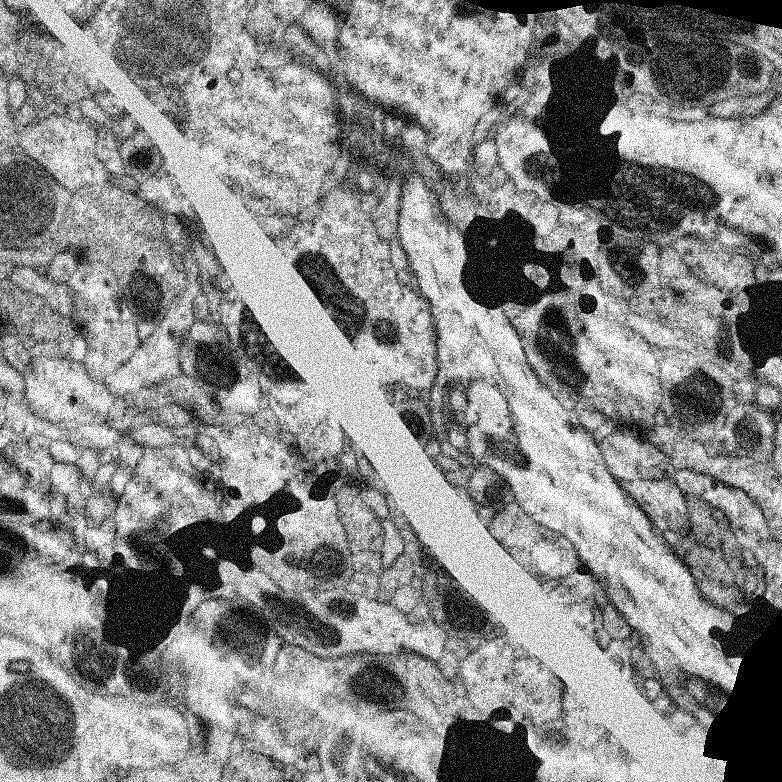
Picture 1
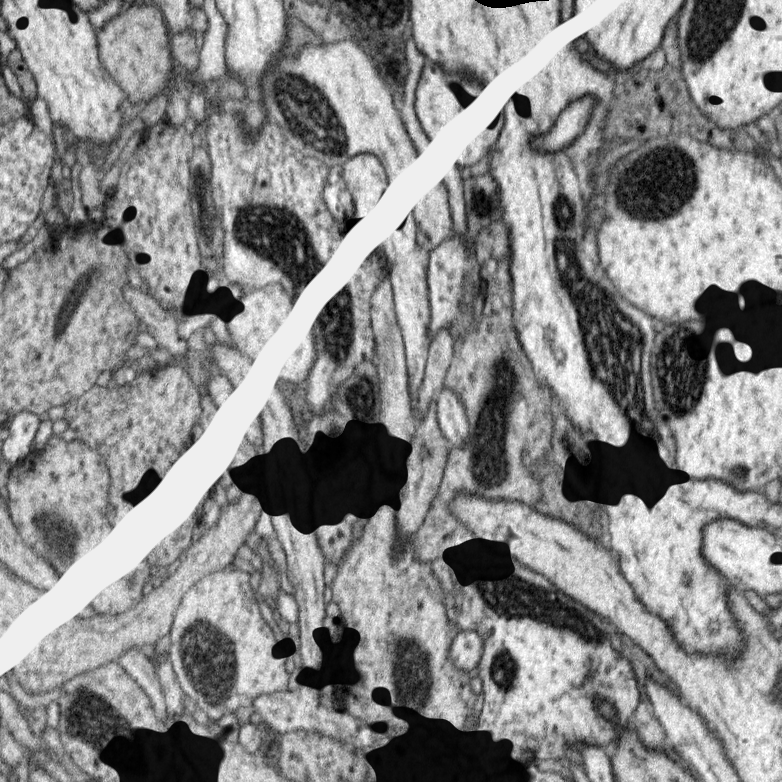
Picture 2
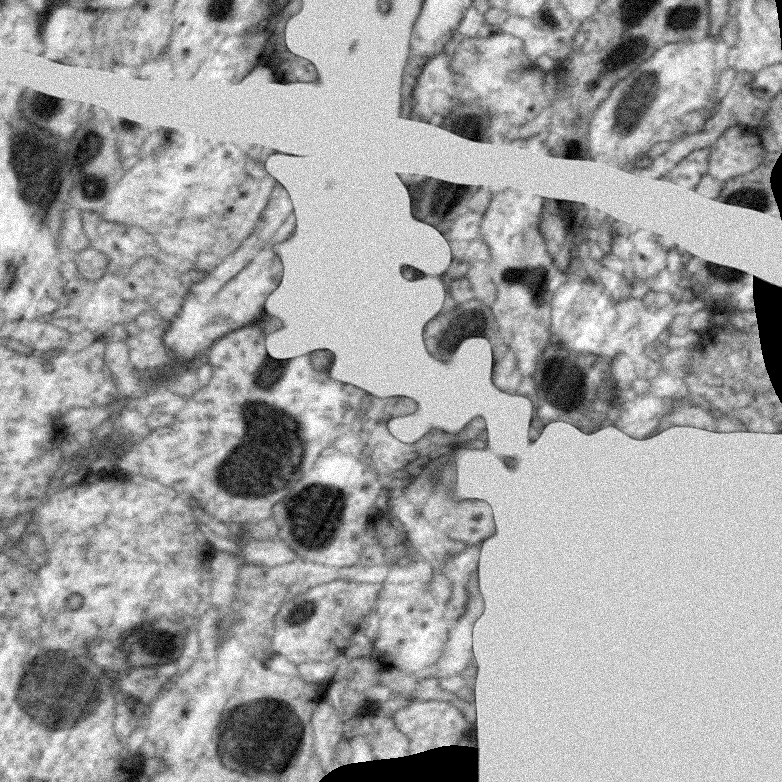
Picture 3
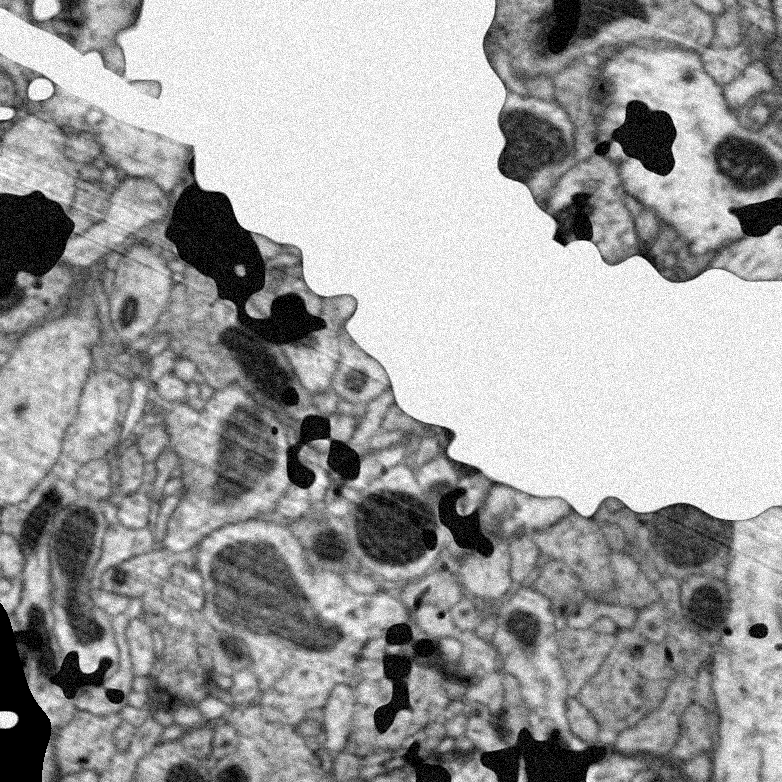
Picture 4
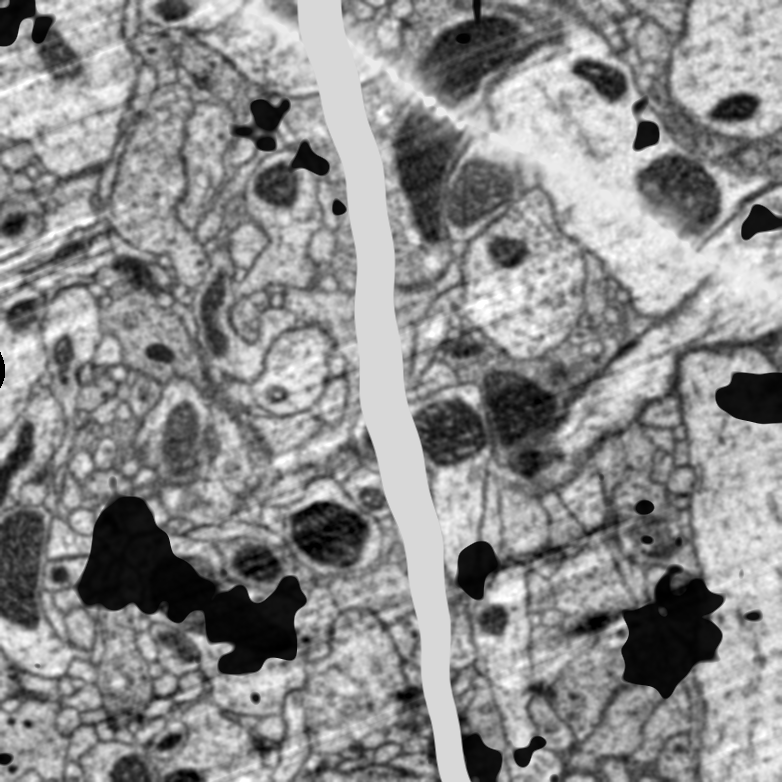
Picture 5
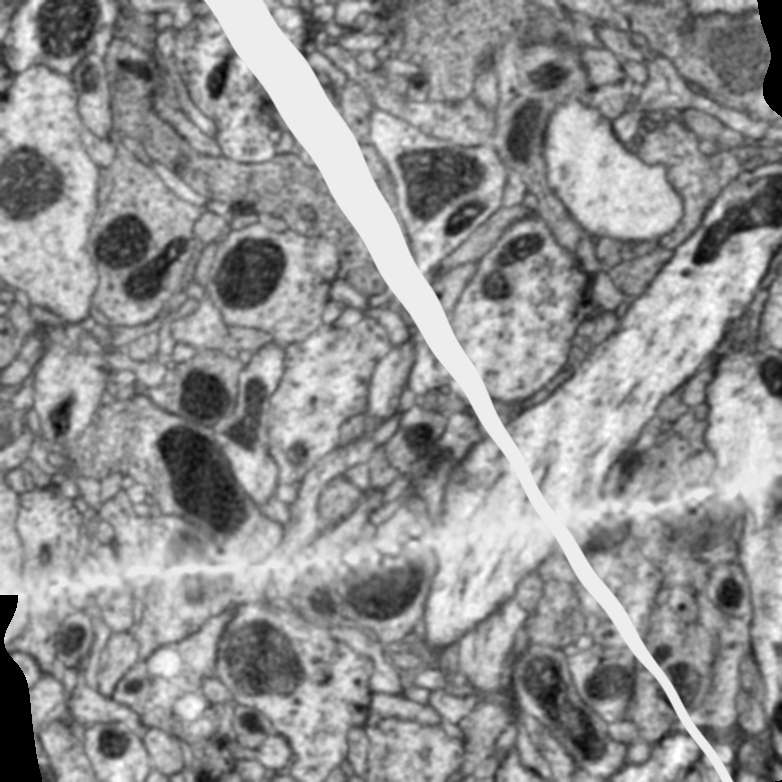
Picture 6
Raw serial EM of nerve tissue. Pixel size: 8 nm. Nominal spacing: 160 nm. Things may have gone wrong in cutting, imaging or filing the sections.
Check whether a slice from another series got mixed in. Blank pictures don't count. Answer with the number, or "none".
2

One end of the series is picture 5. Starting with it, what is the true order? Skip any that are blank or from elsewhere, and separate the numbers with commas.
5, 4, 6, 1, 3

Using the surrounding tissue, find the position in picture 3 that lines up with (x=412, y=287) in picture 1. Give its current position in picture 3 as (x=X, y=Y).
(x=217, y=373)

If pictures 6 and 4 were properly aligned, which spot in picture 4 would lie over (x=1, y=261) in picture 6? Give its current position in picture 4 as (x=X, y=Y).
(x=103, y=138)

